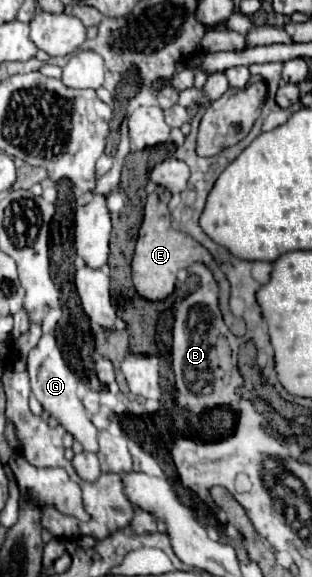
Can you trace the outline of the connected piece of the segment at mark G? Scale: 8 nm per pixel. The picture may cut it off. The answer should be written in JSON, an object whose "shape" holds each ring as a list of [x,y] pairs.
{"shape":[[[45,334],[39,344],[29,352],[29,362],[27,362],[27,372],[31,378],[31,390],[35,394],[35,398],[41,402],[43,410],[55,418],[77,442],[81,442],[81,446],[89,452],[97,452],[97,428],[93,426],[85,406],[81,404],[79,396],[77,396],[77,376],[69,370],[69,366],[65,364],[55,338],[51,334]]]}

